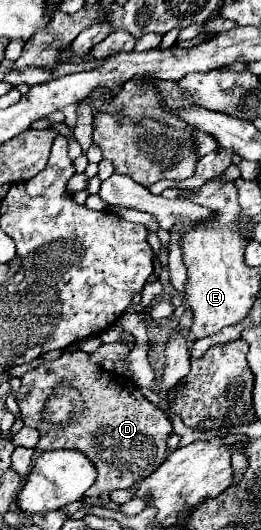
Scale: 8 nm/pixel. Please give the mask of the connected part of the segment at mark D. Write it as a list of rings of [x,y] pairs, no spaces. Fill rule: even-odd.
[[[83,350],[63,352],[57,360],[25,372],[21,376],[21,384],[31,386],[31,392],[19,400],[19,410],[23,414],[23,424],[39,430],[37,450],[47,452],[57,448],[75,448],[85,452],[97,466],[97,480],[85,492],[85,496],[97,498],[103,492],[129,488],[133,482],[147,478],[165,460],[167,438],[173,432],[167,414],[149,402],[133,382],[97,366],[91,360],[91,354]],[[63,378],[83,394],[87,408],[71,424],[55,426],[41,418],[41,410],[47,396],[51,396],[55,382]]]

